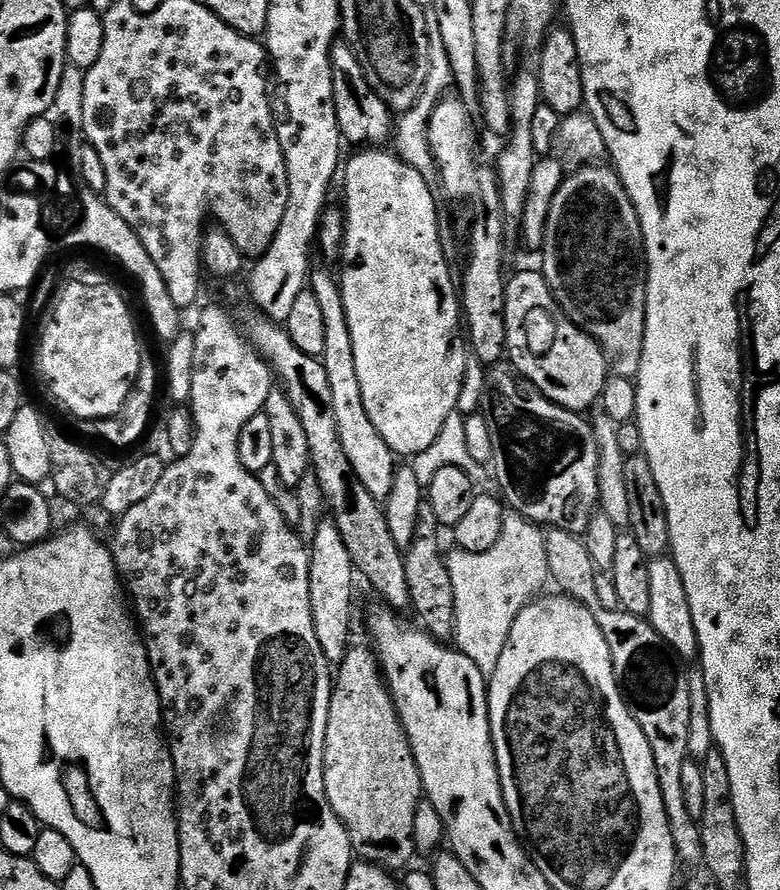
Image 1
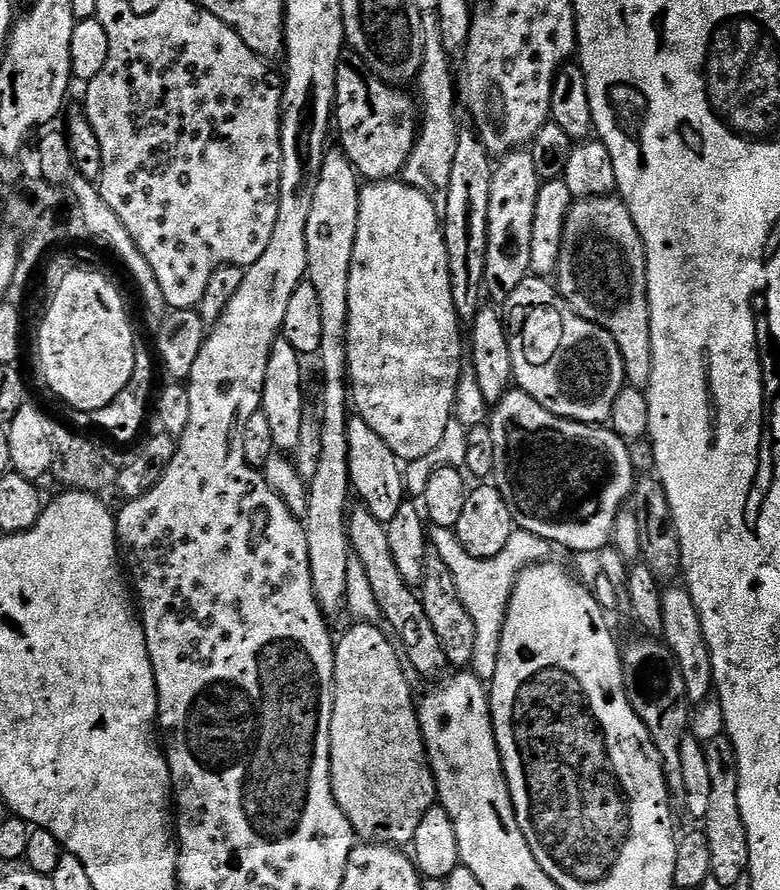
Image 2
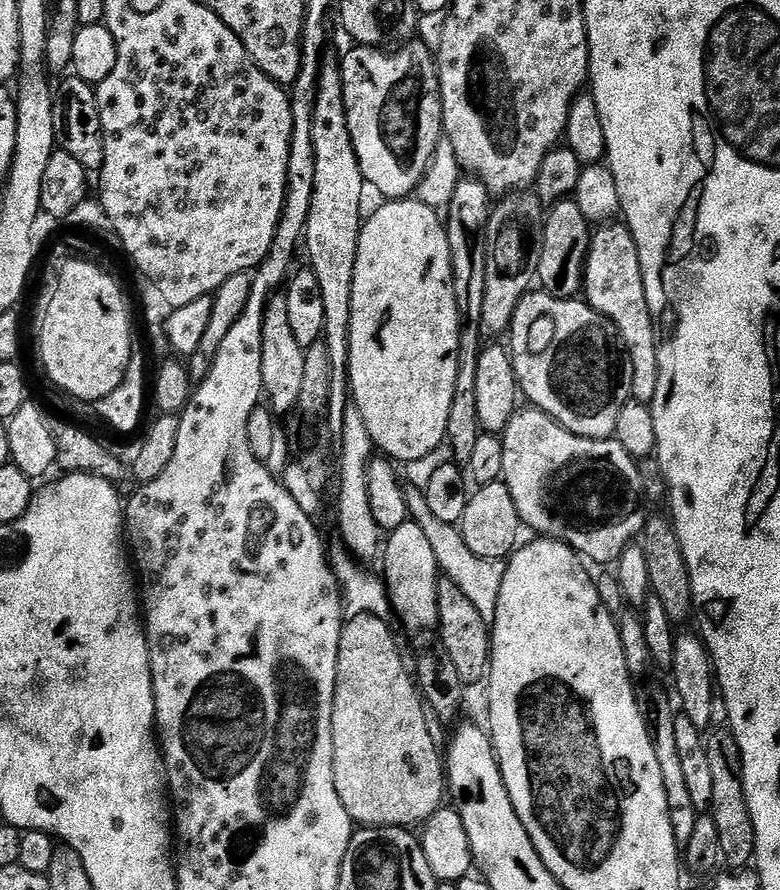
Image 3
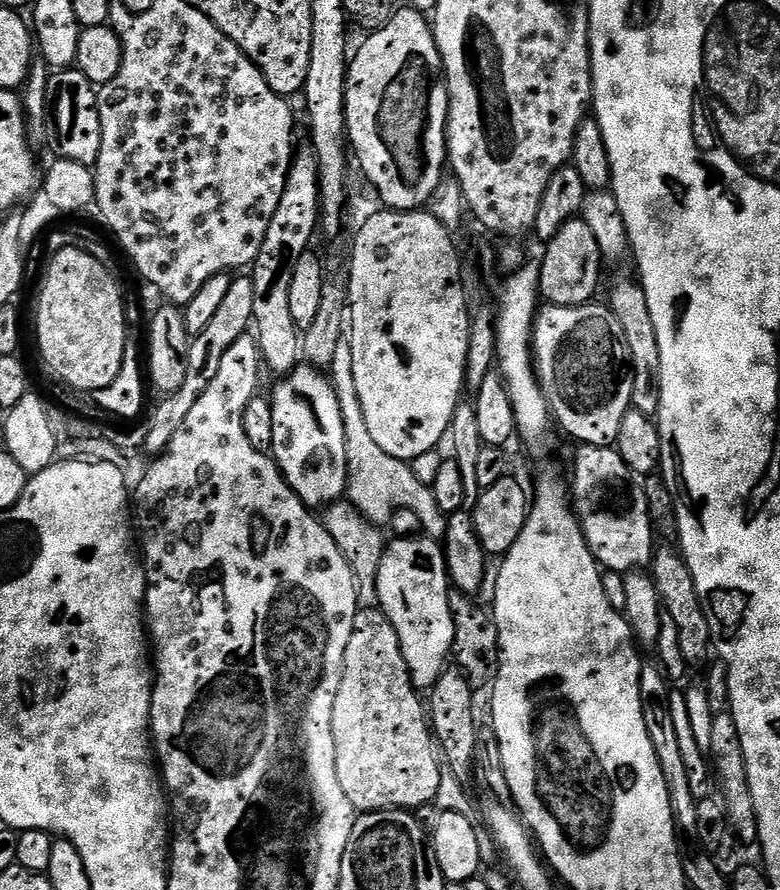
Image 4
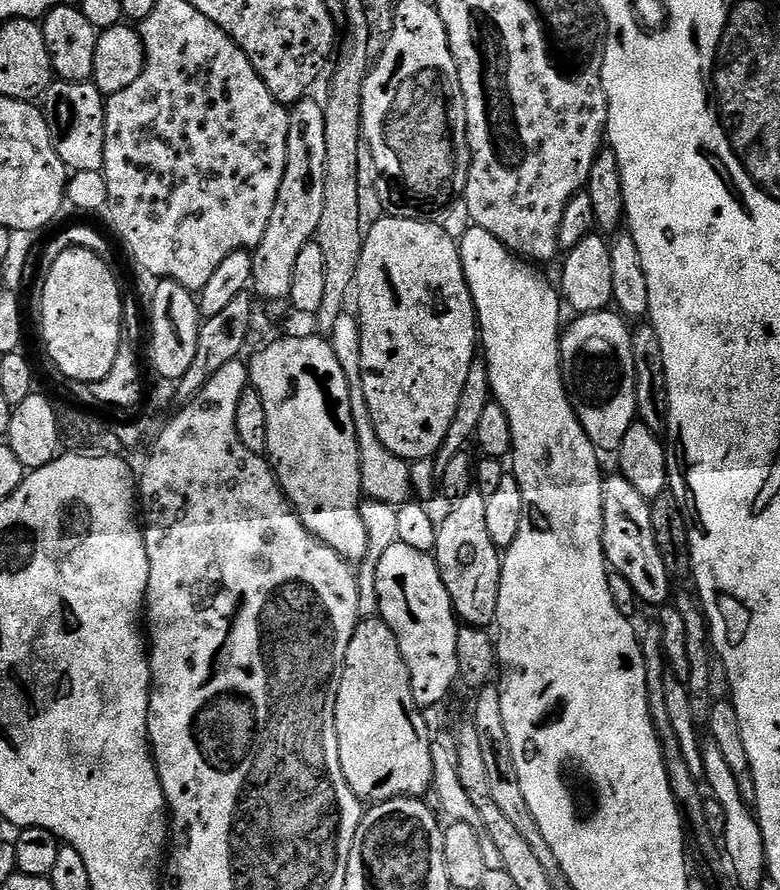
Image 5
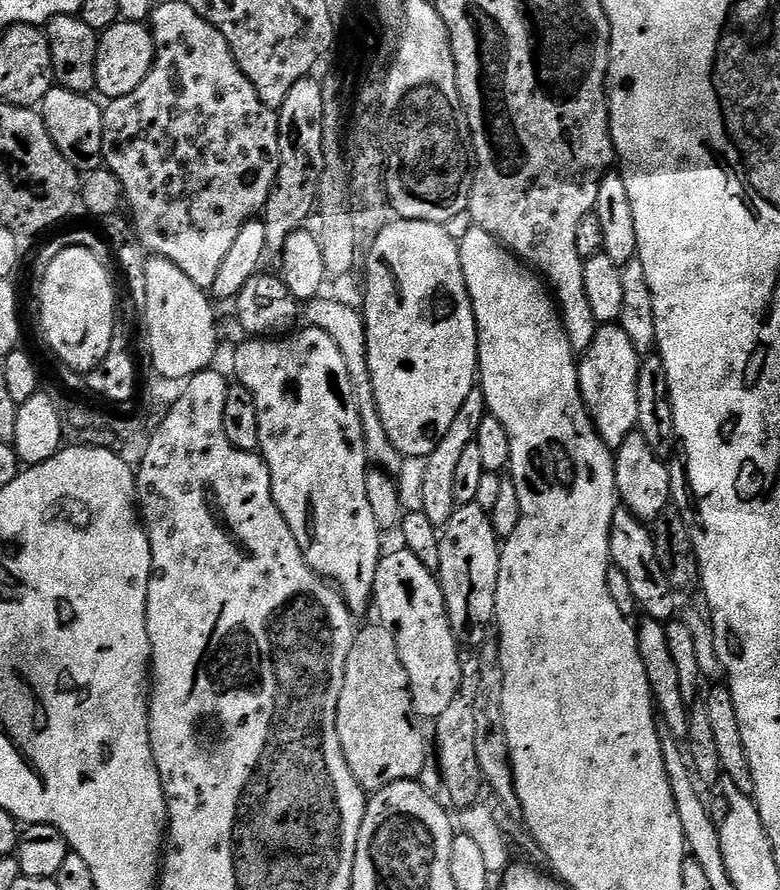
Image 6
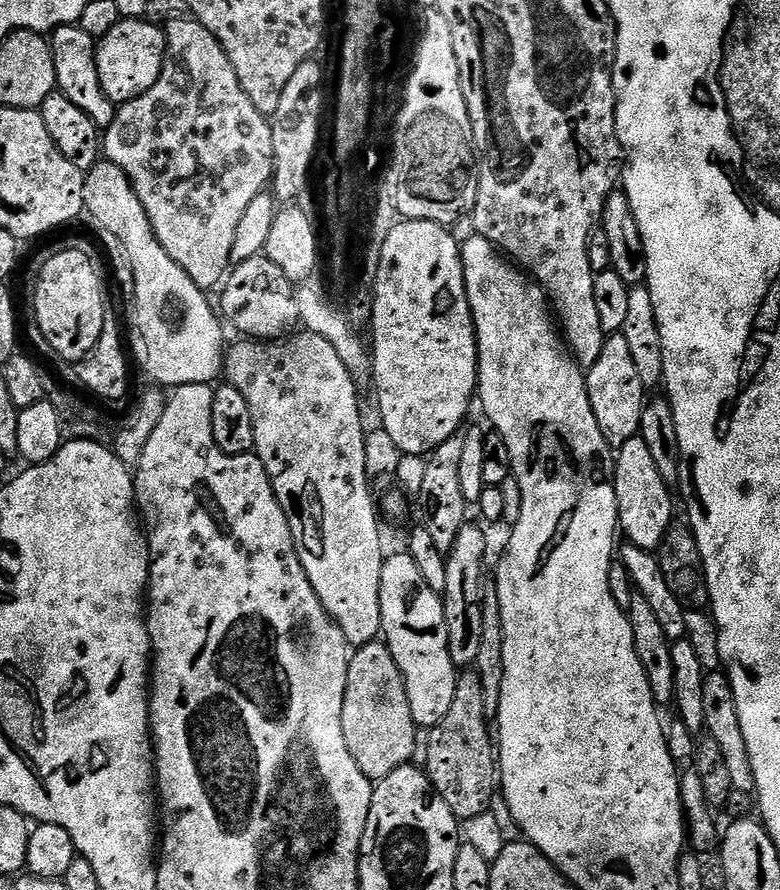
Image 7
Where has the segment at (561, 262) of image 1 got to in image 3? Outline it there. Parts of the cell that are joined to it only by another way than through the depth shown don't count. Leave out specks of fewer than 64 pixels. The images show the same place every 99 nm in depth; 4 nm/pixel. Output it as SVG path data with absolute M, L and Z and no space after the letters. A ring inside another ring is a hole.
M605 222L591 233L588 256L584 259L583 299L602 314L620 333L627 359L630 361L632 399L651 405L658 390L657 317L650 310L646 286L642 282L642 262L632 232L623 222Z

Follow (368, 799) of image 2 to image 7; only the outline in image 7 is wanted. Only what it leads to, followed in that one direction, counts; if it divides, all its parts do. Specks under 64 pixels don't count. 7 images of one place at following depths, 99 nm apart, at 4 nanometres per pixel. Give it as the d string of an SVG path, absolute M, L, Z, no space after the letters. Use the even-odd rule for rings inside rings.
M383 642L359 645L348 661L346 694L342 702L342 734L346 738L346 746L350 746L350 754L354 754L354 762L358 762L358 770L373 782L386 778L386 774L394 774L394 770L413 759L411 756L415 752L417 755L416 732L418 725L410 714L406 686L398 670L398 662L394 662L394 654L390 654L388 645Z

